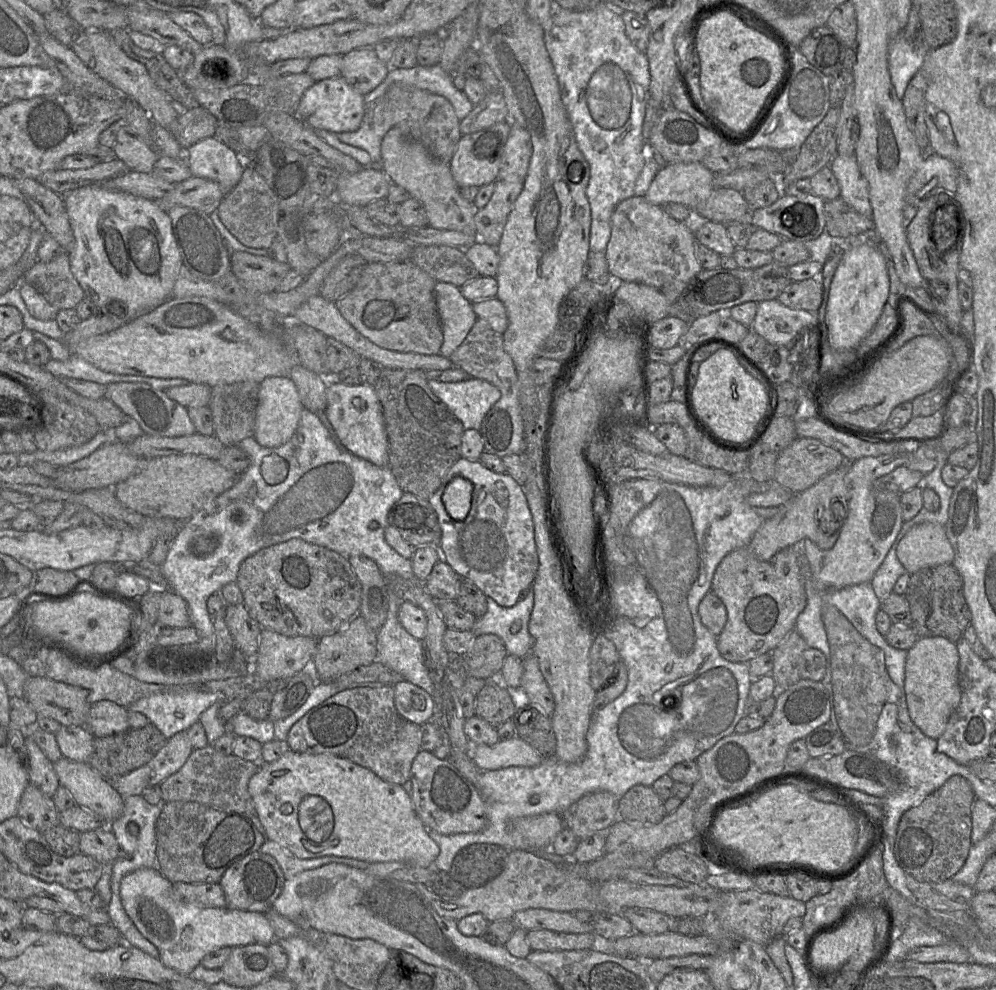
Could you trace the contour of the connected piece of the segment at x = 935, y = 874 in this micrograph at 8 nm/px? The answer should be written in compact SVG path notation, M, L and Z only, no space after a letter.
M954 775L919 806L907 810L900 818L893 846L901 869L919 882L951 879L963 866L971 847L971 806L975 799L970 783Z

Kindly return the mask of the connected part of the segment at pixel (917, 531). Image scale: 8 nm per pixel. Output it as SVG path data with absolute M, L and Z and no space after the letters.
M932 522L914 525L900 540L897 558L908 574L939 566L952 564L954 550L946 535L945 526Z

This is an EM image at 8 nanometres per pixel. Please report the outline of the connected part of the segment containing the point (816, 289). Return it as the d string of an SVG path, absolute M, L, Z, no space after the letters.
M822 270L814 277L792 282L777 299L787 307L817 312L823 295Z

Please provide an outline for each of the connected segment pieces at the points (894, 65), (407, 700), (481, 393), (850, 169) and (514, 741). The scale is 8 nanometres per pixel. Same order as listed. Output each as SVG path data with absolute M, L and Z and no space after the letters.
M903 31L892 39L888 48L888 69L897 97L902 101L907 86L921 69L927 52L923 43L915 46L904 36Z
M406 680L395 684L393 689L395 707L406 720L421 726L437 717L437 704L424 689Z
M477 378L450 383L432 380L429 386L462 422L465 430L480 431L486 414L501 397L497 387Z
M836 154L829 166L838 182L840 197L861 215L872 217L868 183L861 174L854 155Z
M520 737L500 740L494 745L472 745L471 758L480 771L511 766L536 767L544 758Z

